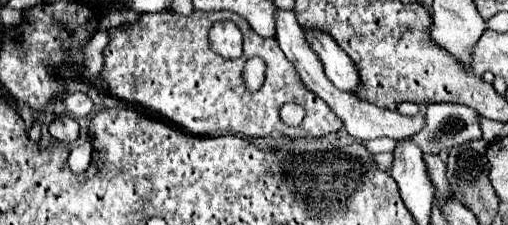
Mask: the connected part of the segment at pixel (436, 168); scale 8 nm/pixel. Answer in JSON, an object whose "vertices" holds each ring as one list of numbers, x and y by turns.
{"vertices":[[423,155,427,167,429,167,429,177,437,189,435,197,451,197,451,187,449,187,449,181,445,177,445,171,447,171,447,165,439,159,439,157,431,157,431,155]]}

